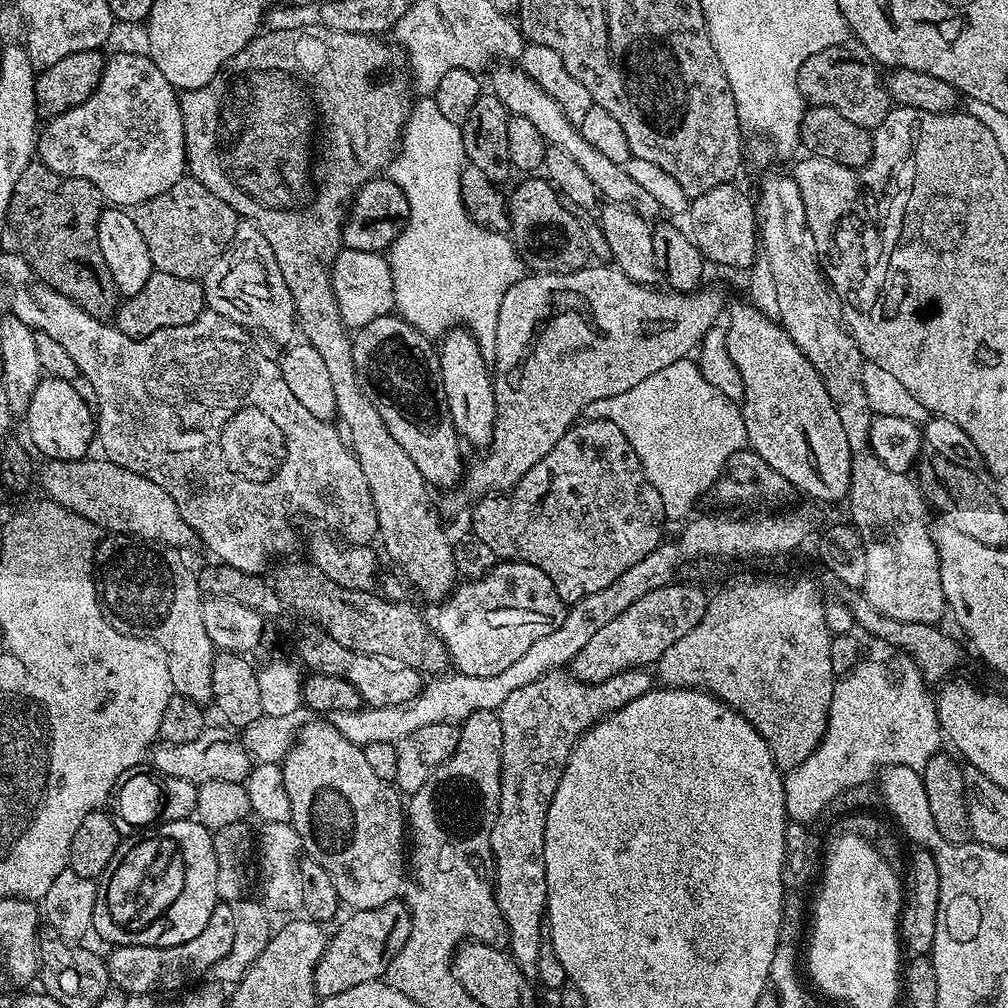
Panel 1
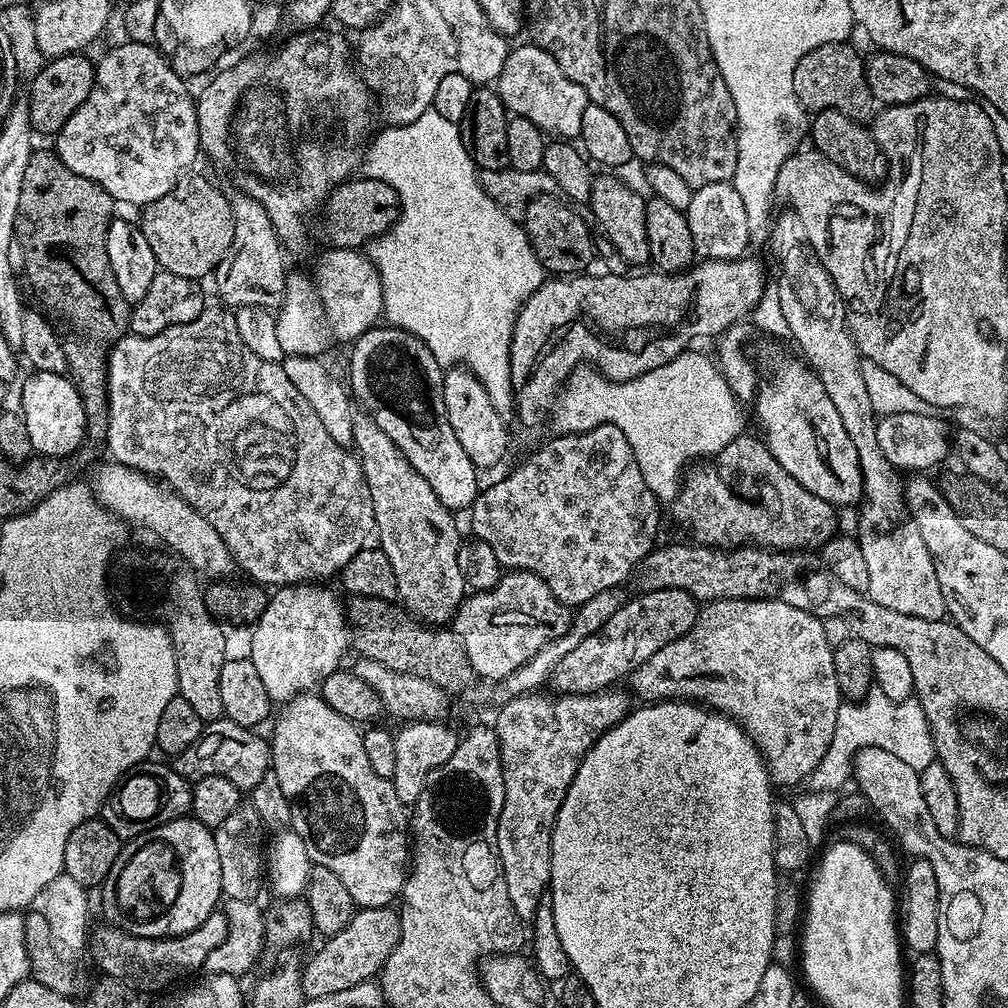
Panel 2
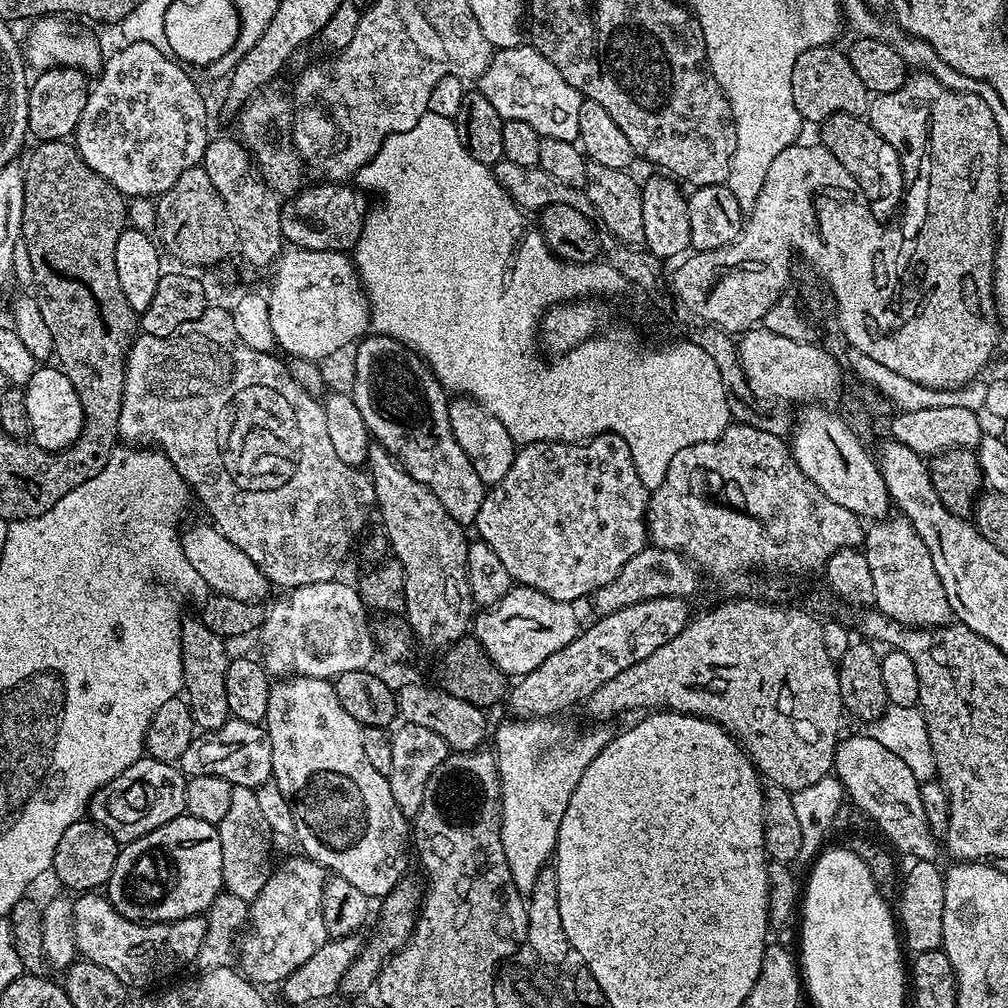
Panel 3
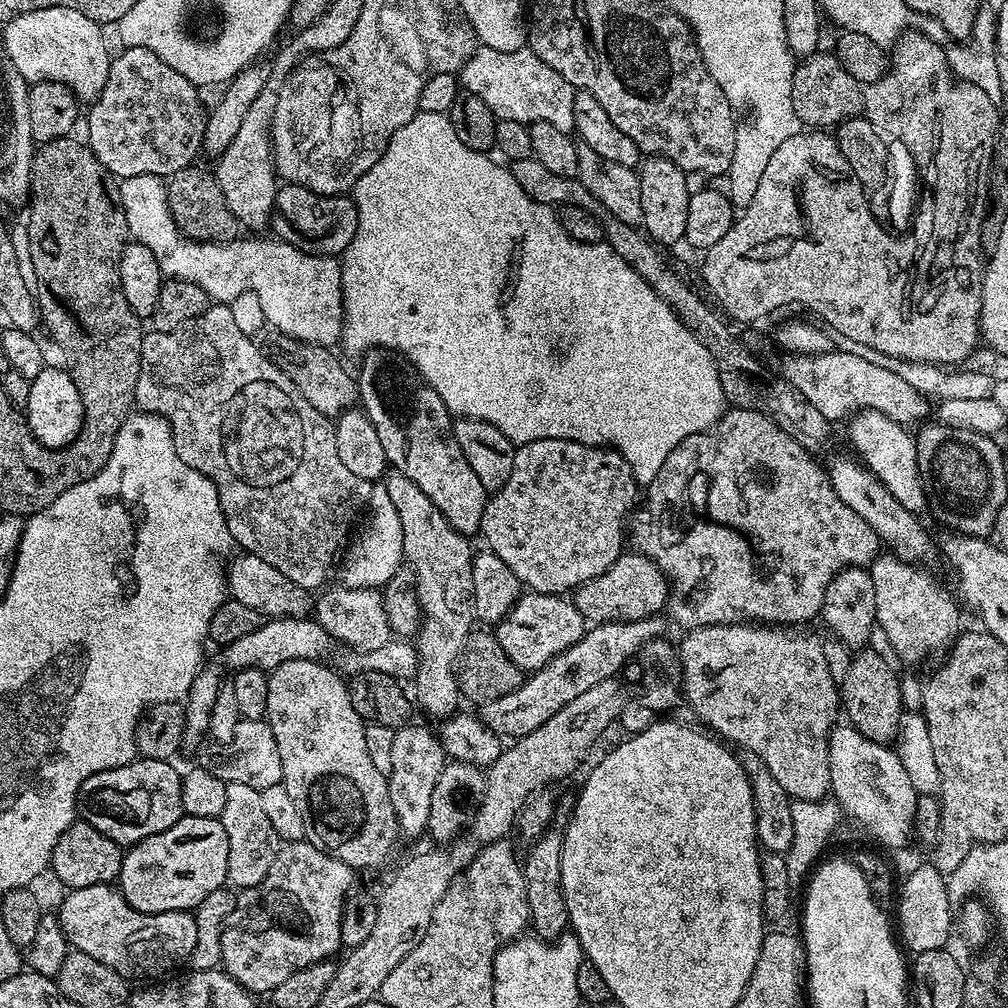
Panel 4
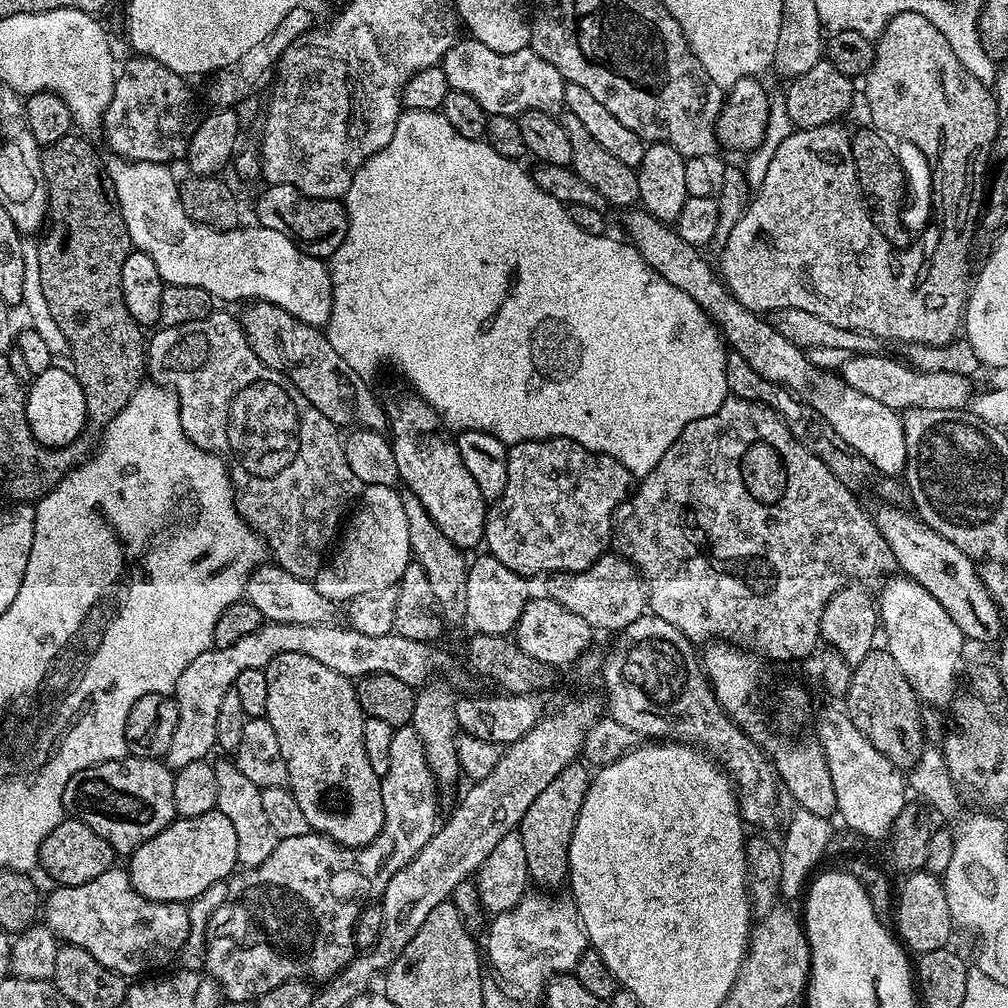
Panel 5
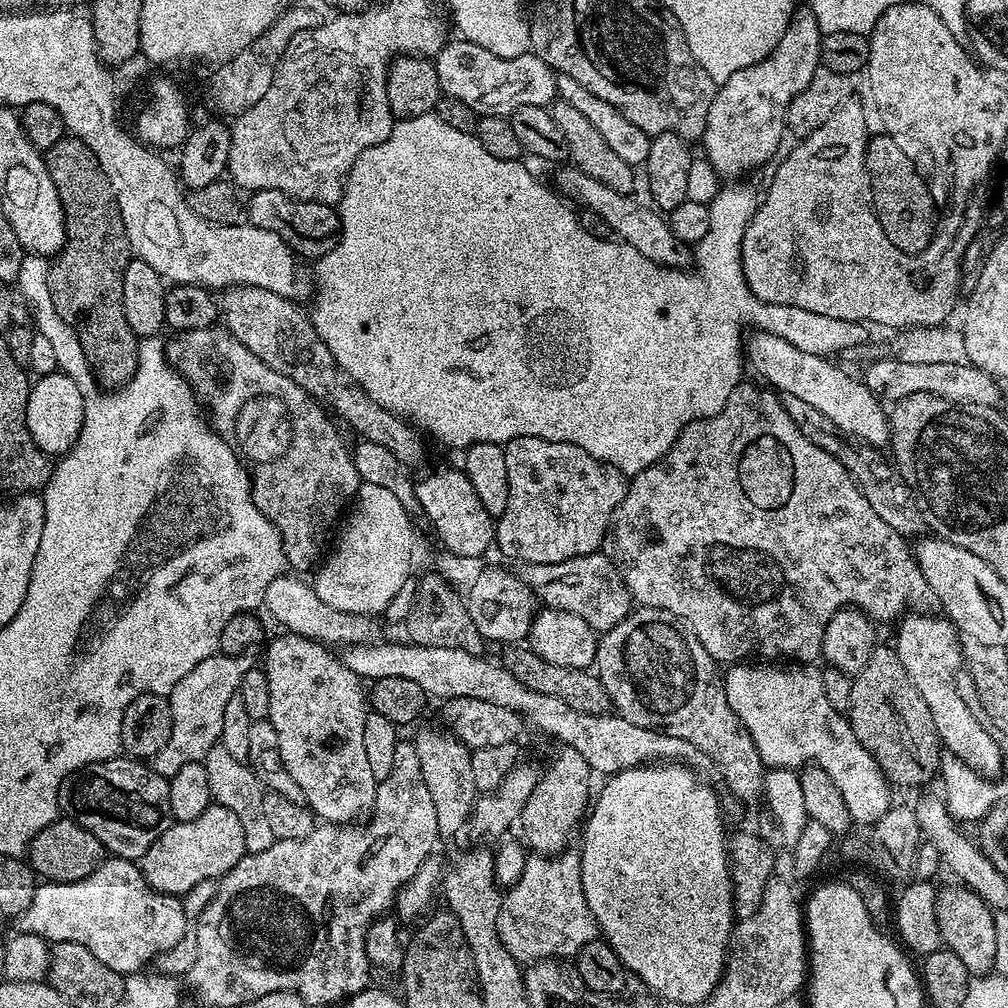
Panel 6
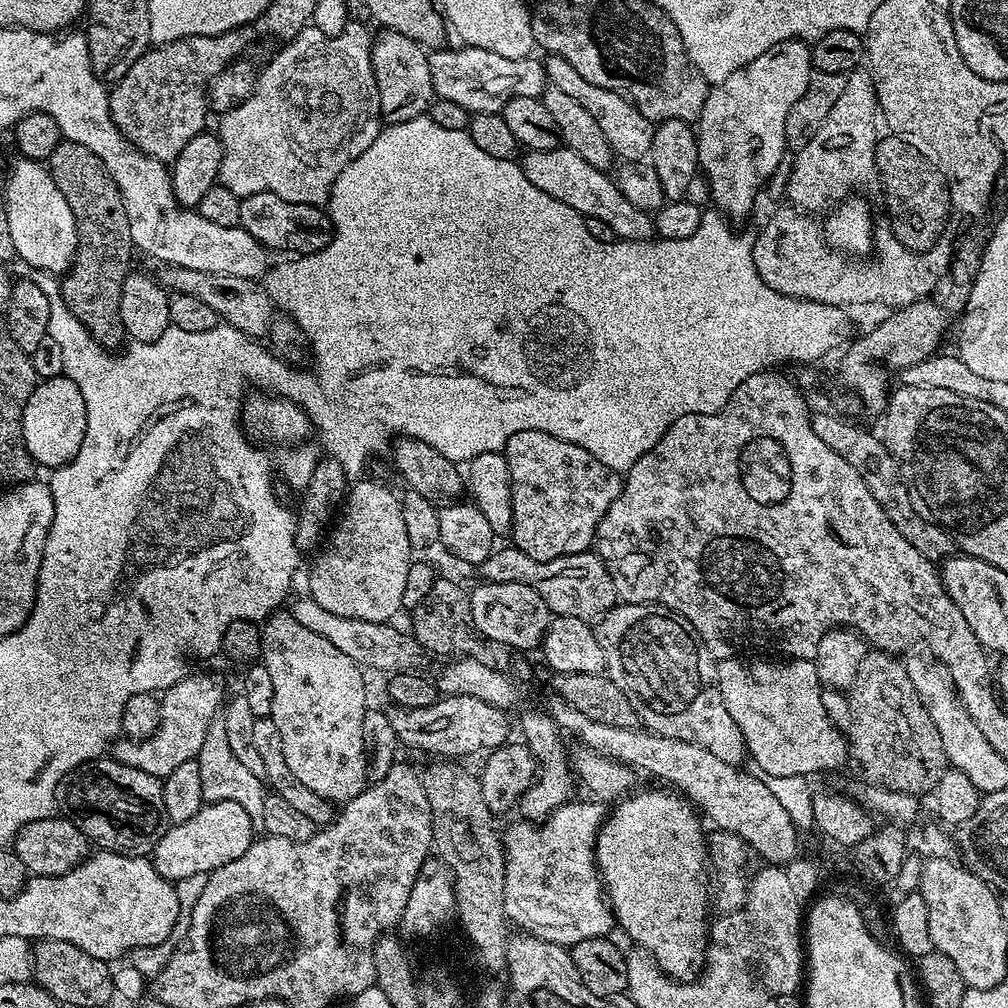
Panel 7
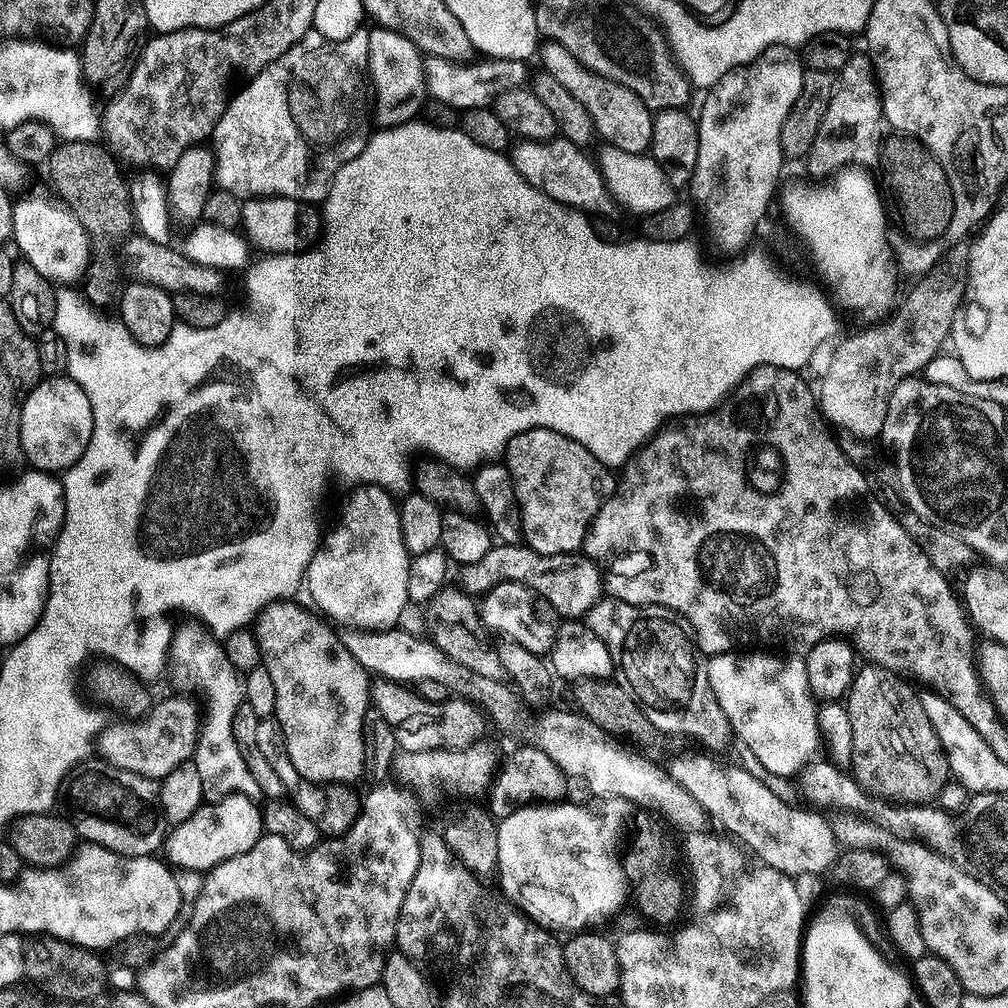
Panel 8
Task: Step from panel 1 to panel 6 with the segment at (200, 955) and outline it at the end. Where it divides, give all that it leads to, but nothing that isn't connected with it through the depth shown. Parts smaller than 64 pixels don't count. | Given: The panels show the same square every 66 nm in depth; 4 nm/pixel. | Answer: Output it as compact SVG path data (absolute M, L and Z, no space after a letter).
M108 858L84 880L69 884L41 883L29 908L18 917L18 928L20 932L29 932L49 942L78 942L78 946L86 946L94 958L106 962L110 970L127 974L147 969L159 952L173 948L189 931L190 916L188 920L187 914L185 901L181 897L165 896L148 885L139 863Z

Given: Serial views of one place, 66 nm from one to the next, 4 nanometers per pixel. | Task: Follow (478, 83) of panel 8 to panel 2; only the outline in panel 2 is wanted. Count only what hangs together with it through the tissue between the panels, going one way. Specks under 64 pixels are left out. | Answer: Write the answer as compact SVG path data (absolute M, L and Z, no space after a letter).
M525 42L509 51L500 77L494 81L494 89L512 116L526 118L556 138L579 137L582 114L590 103L586 90L582 90L578 82L570 82L570 78L562 74L562 66L558 66L558 62L537 44Z

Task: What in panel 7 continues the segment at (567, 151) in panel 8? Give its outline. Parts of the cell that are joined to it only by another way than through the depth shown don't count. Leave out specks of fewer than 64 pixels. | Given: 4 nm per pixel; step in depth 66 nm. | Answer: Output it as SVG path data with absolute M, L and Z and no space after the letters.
M557 146L544 151L527 151L520 165L530 182L550 194L550 198L558 198L558 202L566 202L570 210L579 216L602 218L610 230L621 240L652 240L654 236L654 220L647 211L639 208L620 190L617 183L601 168L596 168L579 157L574 151L563 146Z

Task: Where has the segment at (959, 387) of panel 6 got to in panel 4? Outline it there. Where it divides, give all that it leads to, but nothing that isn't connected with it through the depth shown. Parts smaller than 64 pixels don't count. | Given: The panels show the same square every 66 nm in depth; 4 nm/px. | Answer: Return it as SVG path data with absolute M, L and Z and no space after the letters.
M839 350L813 354L812 356L788 354L784 358L783 379L800 391L802 398L806 402L810 402L810 406L814 406L814 410L819 410L828 421L837 422L840 419L843 421L845 418L851 417L866 408L878 410L882 414L886 414L888 418L894 418L898 423L905 426L913 426L912 424L916 423L916 425L919 425L929 419L929 417L927 418L928 404L930 404L929 397L916 390L910 382L906 382L906 379L900 378L895 368L878 366L858 354L850 354Z

